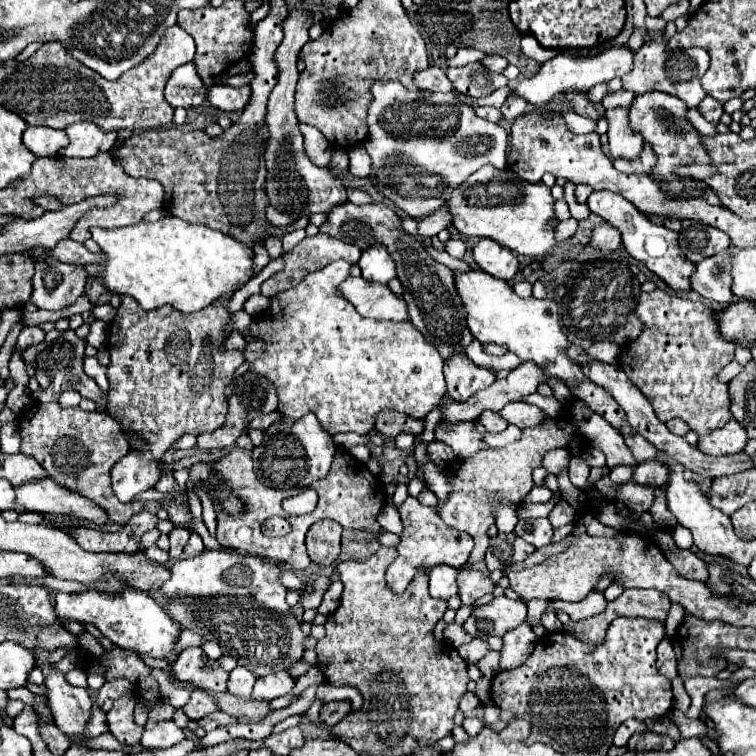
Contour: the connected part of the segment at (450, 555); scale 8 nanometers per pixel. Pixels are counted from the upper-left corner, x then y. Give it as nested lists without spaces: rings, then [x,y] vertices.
[[[408,496],[400,506],[396,506],[396,510],[400,512],[404,530],[402,530],[400,542],[396,546],[398,556],[386,570],[386,584],[394,594],[402,594],[406,590],[406,586],[410,584],[410,580],[420,570],[430,572],[434,566],[440,566],[440,564],[448,564],[452,568],[462,568],[466,564],[466,560],[474,548],[470,534],[464,534],[464,532],[448,526],[446,522],[442,522],[442,518],[438,516],[438,512],[434,508],[422,506],[412,496]]]

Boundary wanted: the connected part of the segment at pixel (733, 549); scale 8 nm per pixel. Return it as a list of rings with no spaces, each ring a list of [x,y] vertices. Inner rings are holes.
[[[658,450],[656,460],[660,460],[668,468],[668,484],[666,484],[668,508],[678,518],[678,522],[692,532],[694,544],[698,546],[698,550],[700,552],[708,552],[708,554],[722,554],[722,556],[728,556],[728,558],[732,558],[734,562],[738,562],[742,566],[748,566],[750,560],[752,560],[752,542],[736,538],[730,518],[710,504],[708,496],[700,490],[698,482],[686,480],[682,476],[684,474],[684,466],[678,460],[668,456],[664,450]]]

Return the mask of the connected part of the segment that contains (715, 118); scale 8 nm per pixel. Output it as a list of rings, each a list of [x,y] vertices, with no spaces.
[[[706,96],[706,98],[700,102],[698,110],[700,110],[700,114],[702,114],[708,122],[712,122],[714,126],[720,122],[720,116],[724,114],[722,102],[718,102],[718,100],[712,98],[712,96]]]

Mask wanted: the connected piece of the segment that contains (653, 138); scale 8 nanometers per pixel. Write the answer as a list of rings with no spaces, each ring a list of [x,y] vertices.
[[[648,92],[648,94],[636,96],[636,100],[630,106],[630,128],[632,128],[632,132],[642,134],[644,142],[652,148],[652,152],[658,158],[656,166],[650,170],[650,176],[662,184],[664,192],[670,198],[688,196],[688,194],[690,196],[702,196],[702,192],[704,192],[702,188],[692,188],[692,184],[698,180],[684,178],[676,170],[680,166],[686,166],[686,164],[710,164],[710,156],[706,154],[706,148],[700,142],[700,134],[690,124],[686,114],[688,114],[688,106],[680,98],[670,96],[666,92]]]

